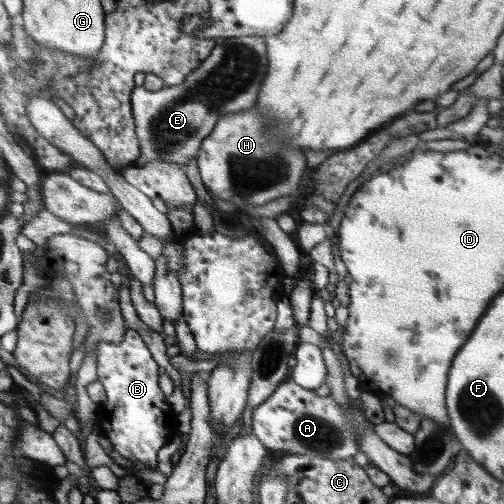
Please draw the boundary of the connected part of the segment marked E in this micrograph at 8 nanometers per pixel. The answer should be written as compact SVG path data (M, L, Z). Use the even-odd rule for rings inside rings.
M260 36L225 39L211 55L184 79L181 85L152 91L135 86L131 94L135 135L142 155L133 164L138 168L155 160L186 165L199 154L202 142L225 114L244 112L254 106L258 88L264 80L266 40Z

